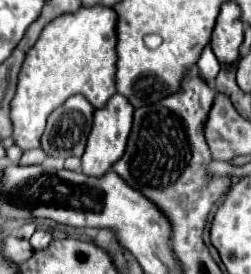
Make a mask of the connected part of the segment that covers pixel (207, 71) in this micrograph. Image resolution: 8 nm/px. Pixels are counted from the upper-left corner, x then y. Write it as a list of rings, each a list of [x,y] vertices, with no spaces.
[[[210,44],[202,50],[202,54],[200,54],[200,60],[198,60],[198,70],[200,70],[200,74],[212,84],[214,82],[214,78],[216,78],[216,74],[218,74],[218,70],[220,70],[220,62],[218,62],[218,58],[214,56],[214,52],[212,52],[212,48],[210,48]]]

